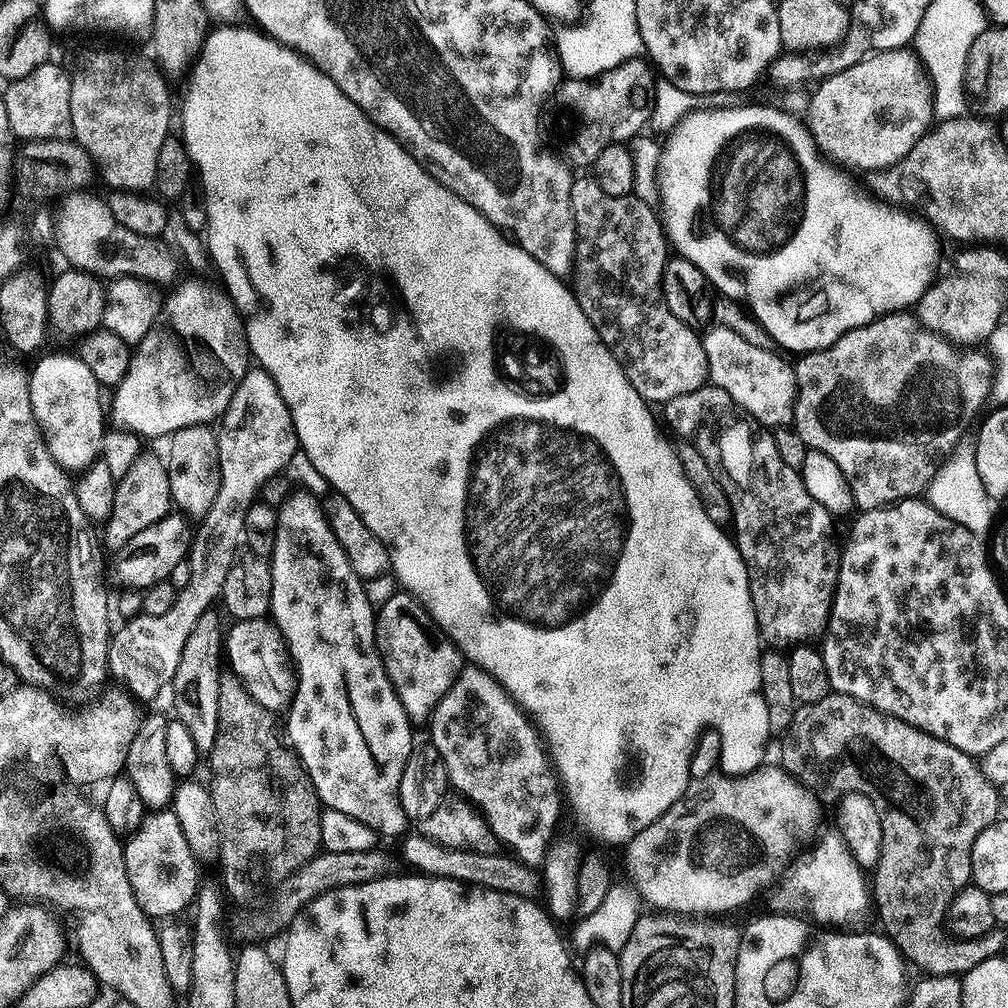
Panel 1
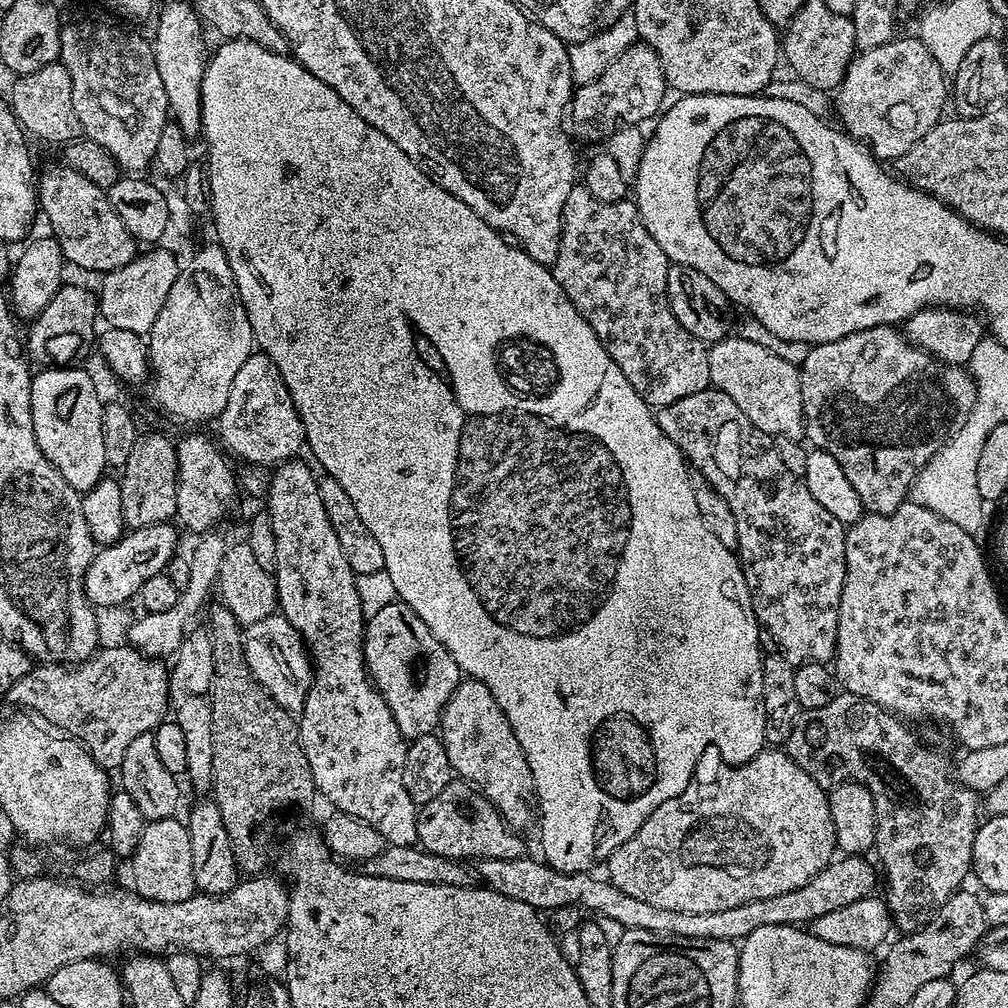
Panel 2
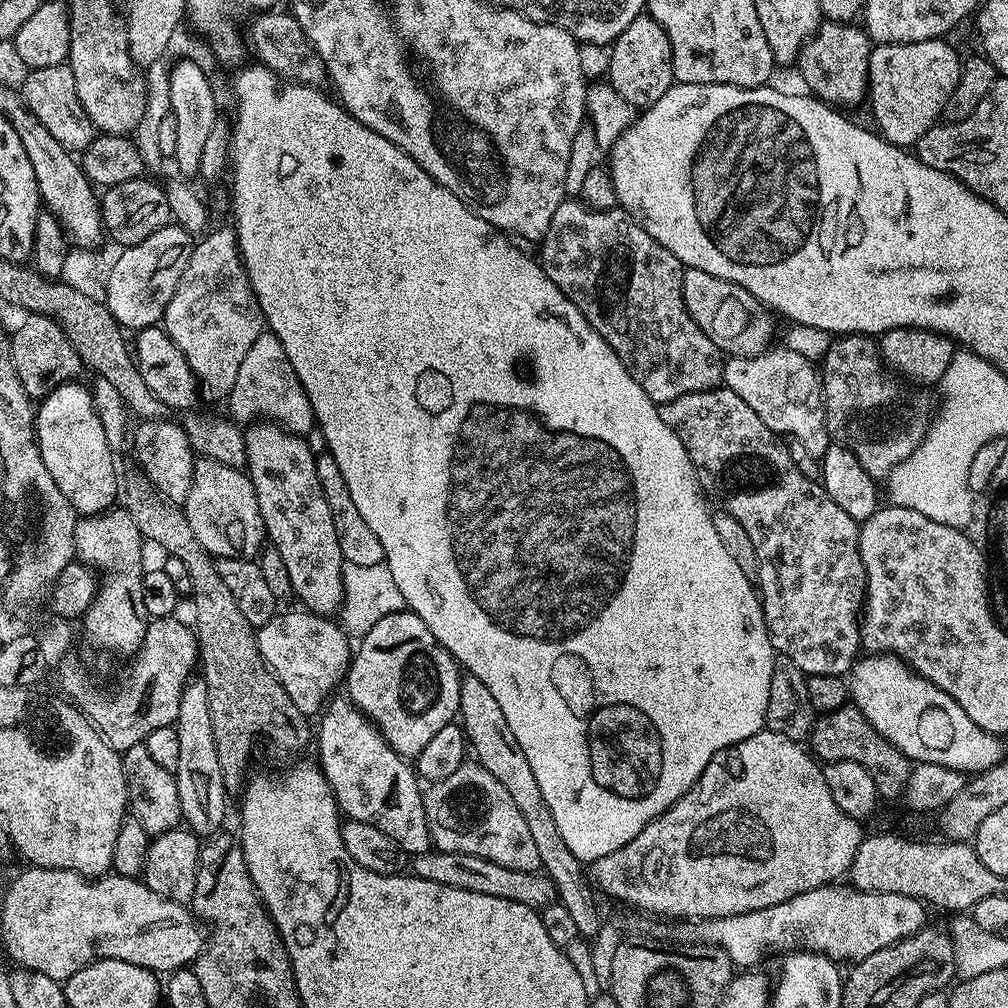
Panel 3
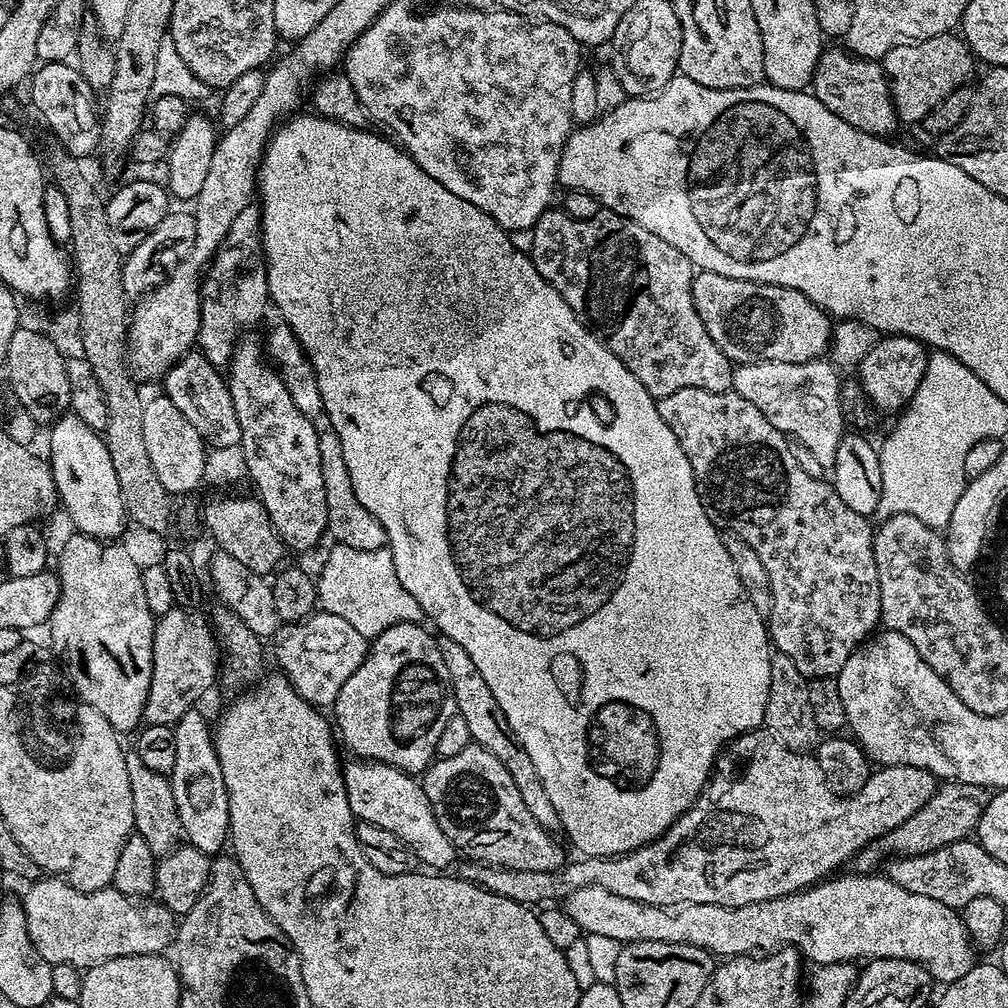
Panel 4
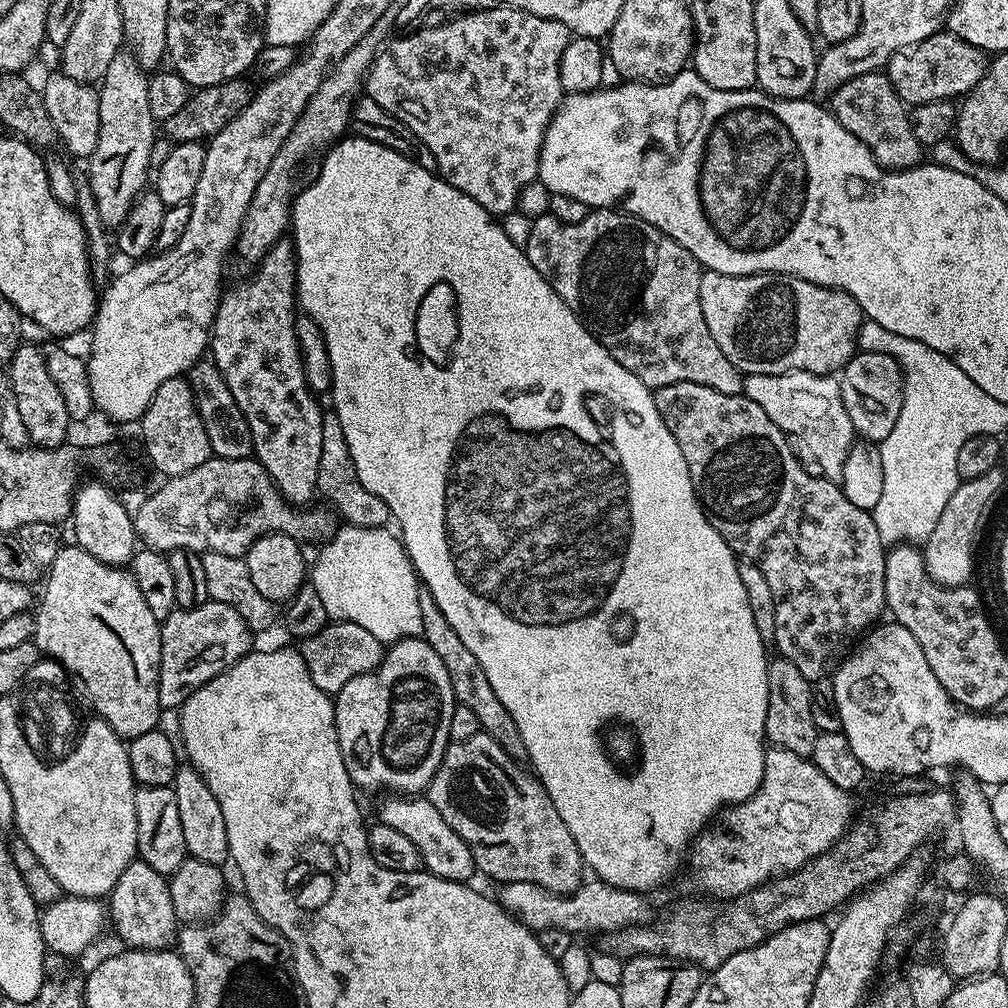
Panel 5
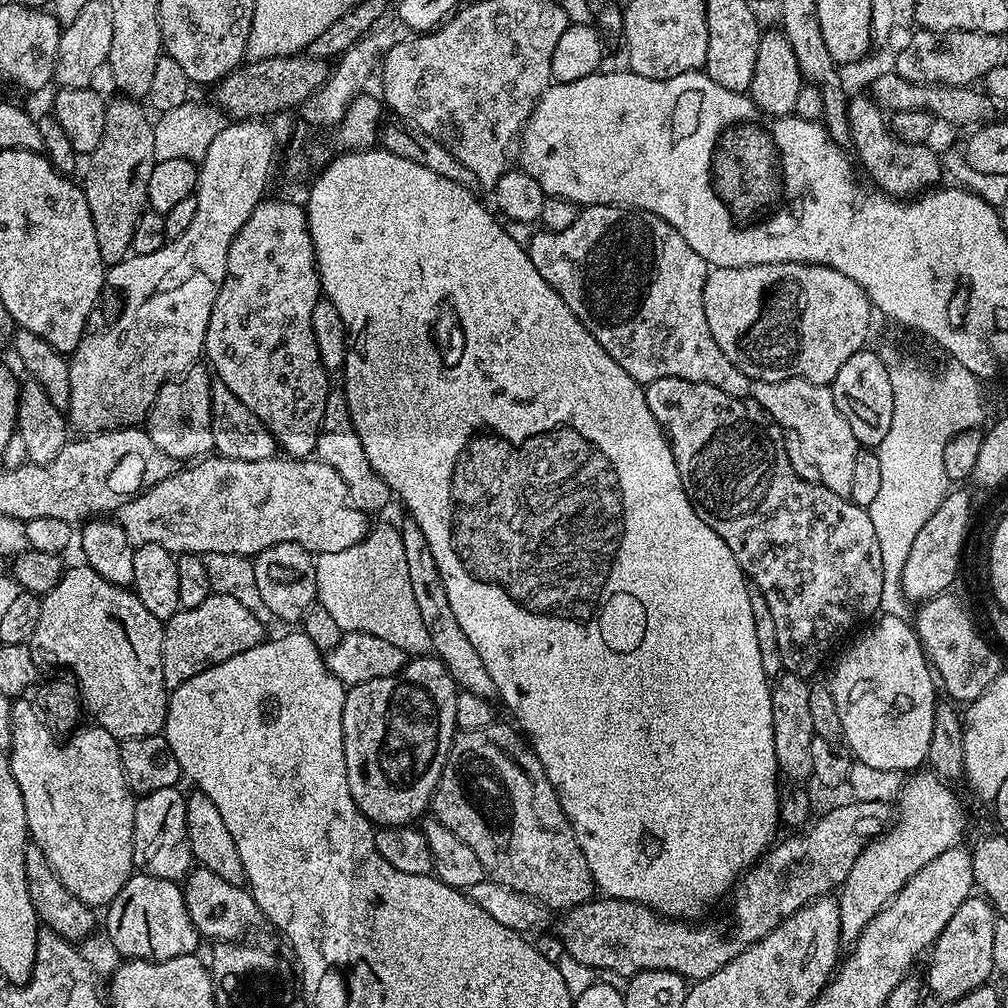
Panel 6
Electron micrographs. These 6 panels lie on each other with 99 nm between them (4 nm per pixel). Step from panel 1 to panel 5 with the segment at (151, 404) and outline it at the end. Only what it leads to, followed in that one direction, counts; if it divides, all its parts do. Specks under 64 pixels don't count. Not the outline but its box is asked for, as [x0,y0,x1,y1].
[234,42,377,266]

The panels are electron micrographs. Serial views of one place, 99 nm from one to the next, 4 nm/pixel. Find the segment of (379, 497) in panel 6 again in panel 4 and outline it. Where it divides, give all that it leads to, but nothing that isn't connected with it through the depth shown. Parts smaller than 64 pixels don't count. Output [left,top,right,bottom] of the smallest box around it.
[318,426,388,550]

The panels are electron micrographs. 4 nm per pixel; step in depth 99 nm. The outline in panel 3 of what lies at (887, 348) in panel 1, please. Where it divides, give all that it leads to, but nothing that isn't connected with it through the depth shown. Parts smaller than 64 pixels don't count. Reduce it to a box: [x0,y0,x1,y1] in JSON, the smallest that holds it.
[822,334,930,481]

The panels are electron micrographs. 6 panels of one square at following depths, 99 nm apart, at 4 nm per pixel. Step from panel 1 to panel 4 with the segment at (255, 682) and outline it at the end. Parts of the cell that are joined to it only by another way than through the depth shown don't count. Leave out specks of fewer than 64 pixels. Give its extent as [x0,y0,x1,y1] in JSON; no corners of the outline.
[274,610,369,710]

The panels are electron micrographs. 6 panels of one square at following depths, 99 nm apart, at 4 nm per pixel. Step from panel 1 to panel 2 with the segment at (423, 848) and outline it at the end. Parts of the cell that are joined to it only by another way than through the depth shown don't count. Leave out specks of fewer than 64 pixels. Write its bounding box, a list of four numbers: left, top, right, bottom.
[474,855,878,942]

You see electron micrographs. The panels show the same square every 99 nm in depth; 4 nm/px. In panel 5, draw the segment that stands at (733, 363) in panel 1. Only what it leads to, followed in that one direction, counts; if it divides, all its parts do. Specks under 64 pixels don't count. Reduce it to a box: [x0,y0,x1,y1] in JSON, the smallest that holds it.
[743,372,854,481]

